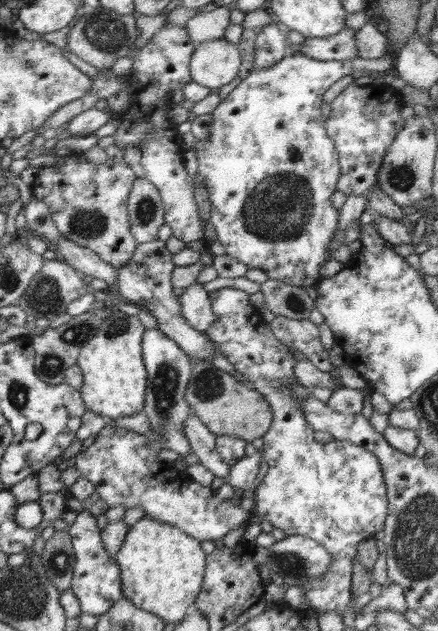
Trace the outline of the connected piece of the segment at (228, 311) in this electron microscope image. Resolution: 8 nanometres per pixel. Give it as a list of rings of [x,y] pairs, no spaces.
[[[233,287],[209,292],[212,311],[217,317],[203,334],[215,344],[219,354],[233,365],[245,381],[249,381],[254,390],[263,394],[273,412],[273,424],[258,442],[263,450],[263,460],[269,465],[269,471],[259,486],[250,492],[255,501],[252,510],[254,519],[259,522],[263,520],[271,522],[271,526],[283,530],[285,536],[313,538],[329,552],[331,556],[329,569],[302,586],[303,594],[309,604],[307,613],[318,615],[320,612],[321,614],[335,612],[337,615],[345,615],[352,604],[351,574],[353,574],[353,562],[357,558],[357,546],[363,540],[373,537],[376,532],[381,532],[385,518],[389,514],[384,475],[375,454],[353,442],[315,441],[315,431],[305,419],[304,410],[302,410],[302,403],[310,395],[312,396],[312,390],[303,386],[296,376],[295,366],[298,361],[293,356],[293,350],[273,335],[269,324],[263,320],[258,309],[249,303],[249,296],[247,292]]]

